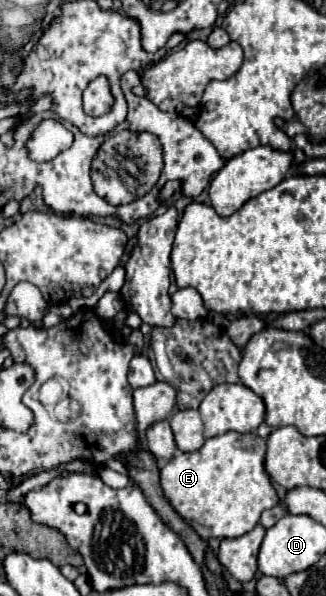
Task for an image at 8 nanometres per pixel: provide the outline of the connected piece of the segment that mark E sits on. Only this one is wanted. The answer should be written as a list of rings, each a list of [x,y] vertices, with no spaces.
[[[227,432],[209,438],[195,452],[181,452],[171,458],[161,470],[163,496],[171,508],[195,528],[195,532],[209,540],[213,538],[239,538],[251,532],[261,512],[279,504],[279,496],[271,486],[269,474],[265,472],[265,440],[251,434]]]

